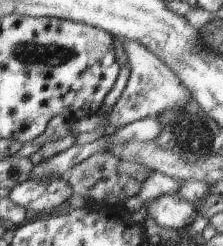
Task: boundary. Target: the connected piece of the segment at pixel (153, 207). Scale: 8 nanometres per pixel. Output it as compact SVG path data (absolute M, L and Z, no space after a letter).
M163 195L147 203L147 217L165 229L185 229L197 217L198 213L190 202L177 195Z

